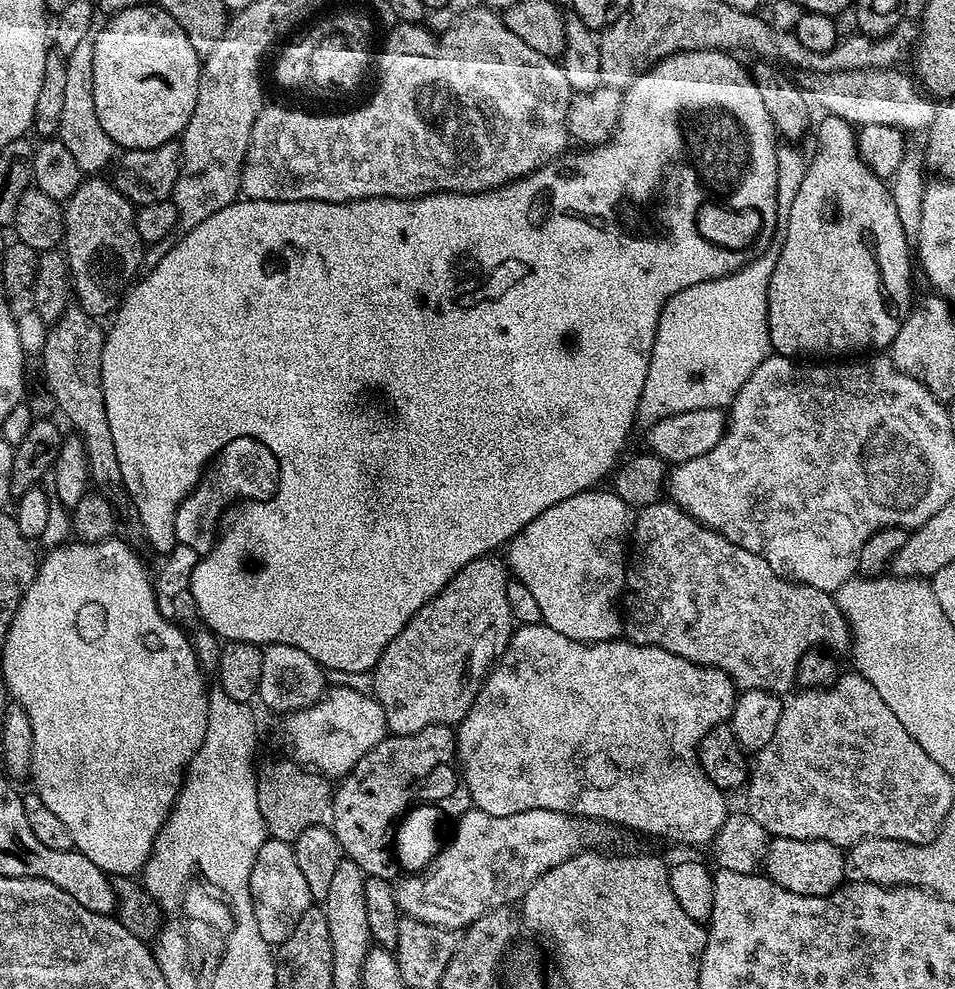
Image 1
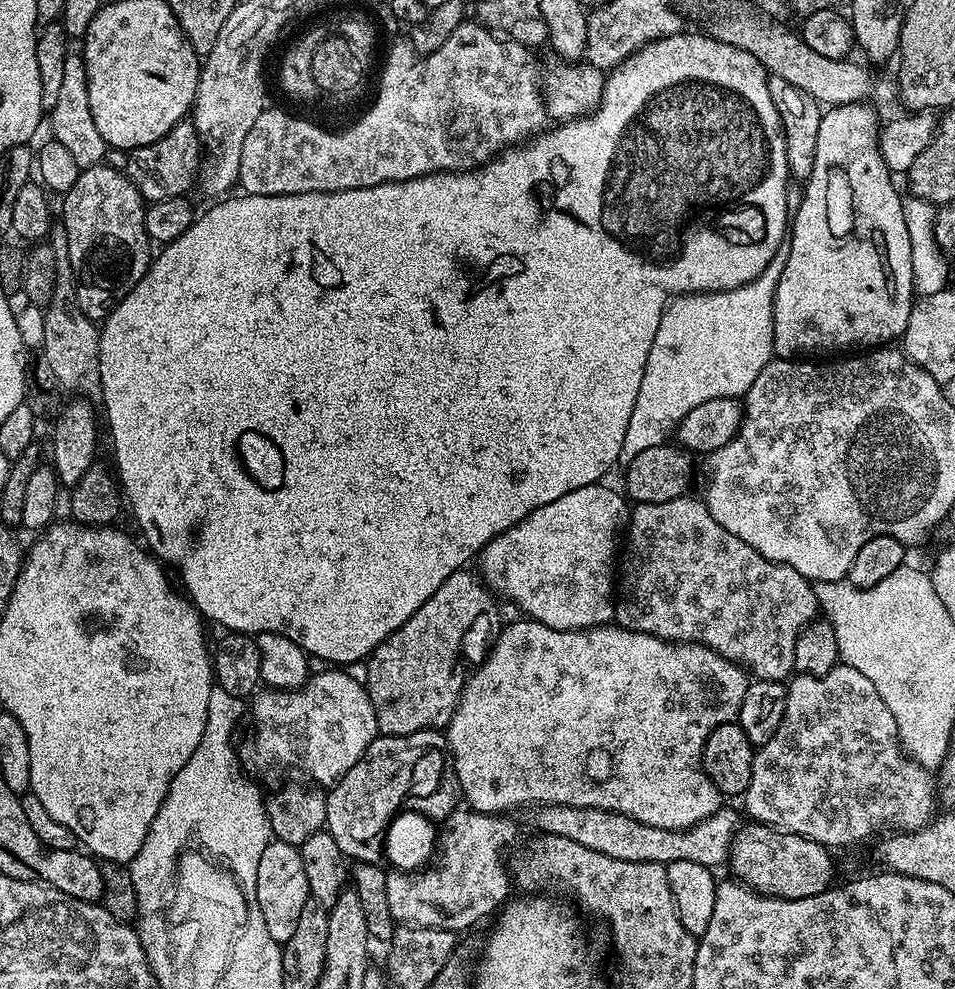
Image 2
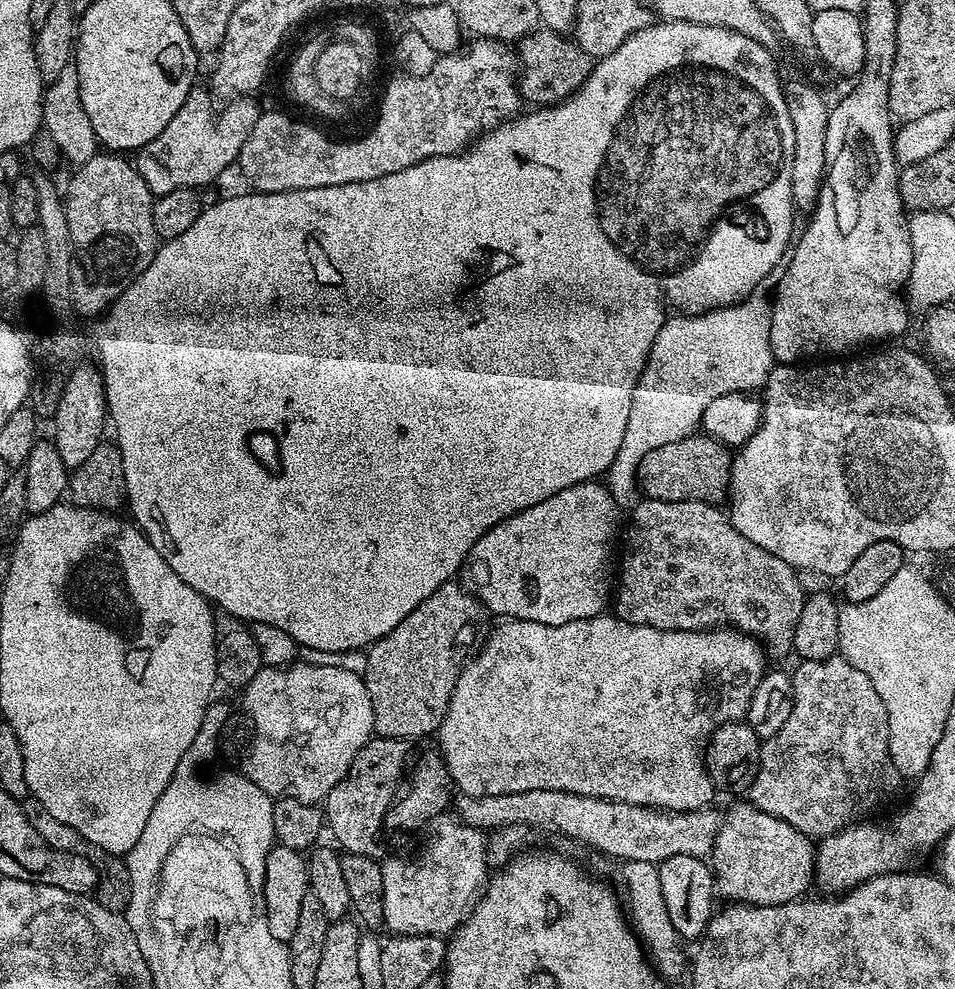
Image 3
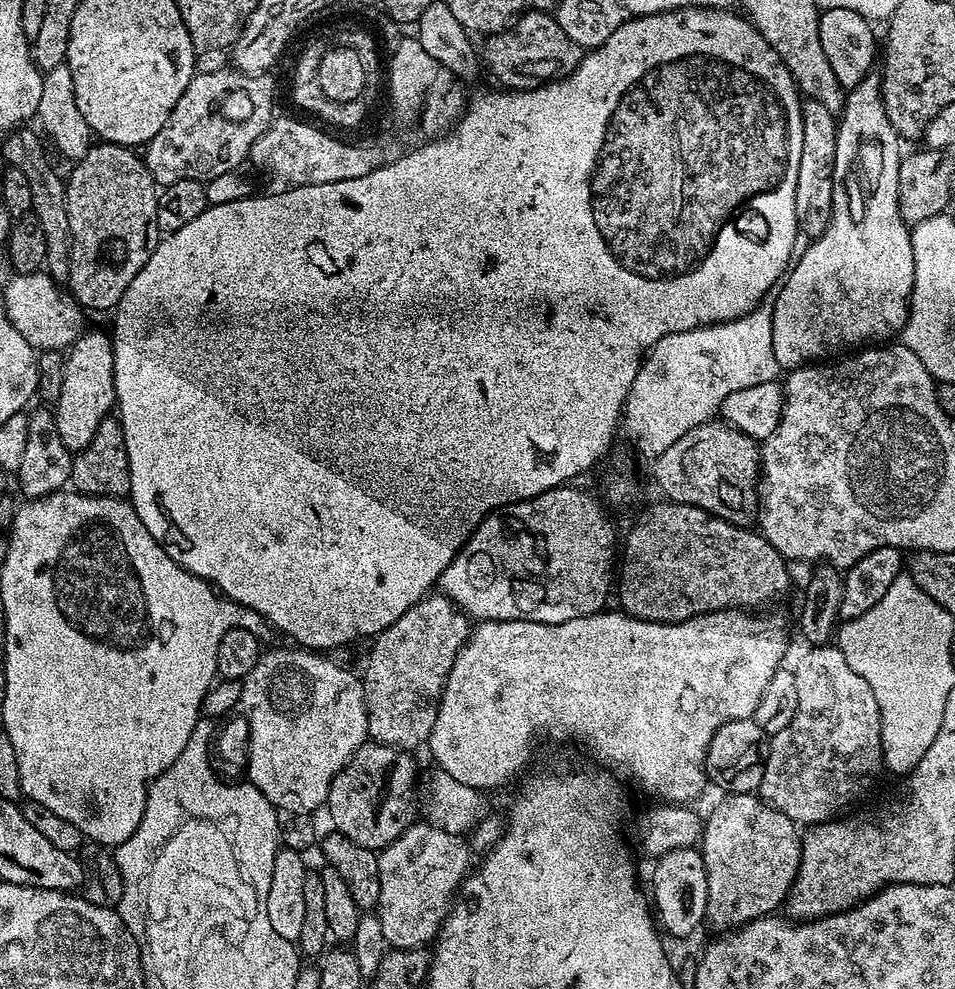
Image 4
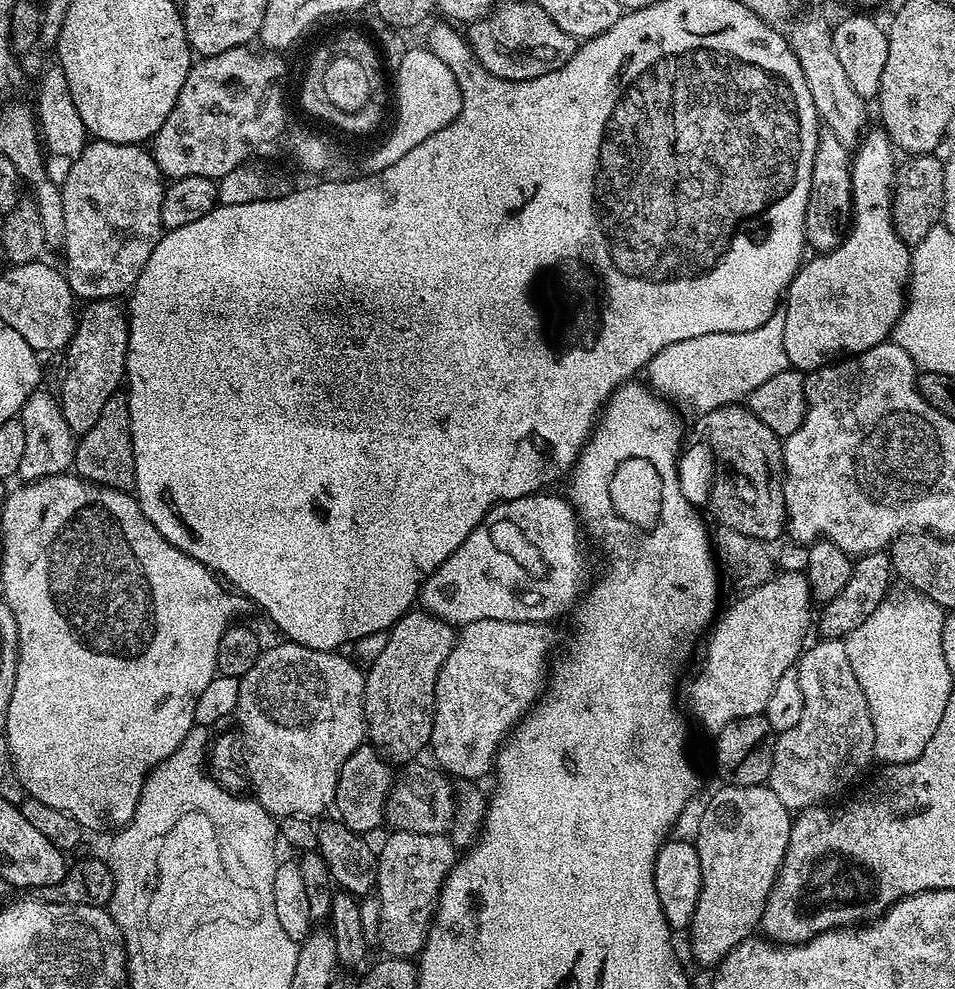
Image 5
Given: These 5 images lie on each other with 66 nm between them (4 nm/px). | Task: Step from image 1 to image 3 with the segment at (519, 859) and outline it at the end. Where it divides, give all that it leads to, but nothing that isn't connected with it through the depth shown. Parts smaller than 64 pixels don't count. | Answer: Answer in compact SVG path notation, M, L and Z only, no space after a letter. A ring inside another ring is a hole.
M456 814L448 815L438 815L427 823L428 841L421 846L417 856L412 856L409 860L404 856L392 856L381 863L384 928L390 930L389 933L397 936L447 937L464 923L464 919L476 909L476 903L484 895L490 879L488 840L485 833L468 825Z

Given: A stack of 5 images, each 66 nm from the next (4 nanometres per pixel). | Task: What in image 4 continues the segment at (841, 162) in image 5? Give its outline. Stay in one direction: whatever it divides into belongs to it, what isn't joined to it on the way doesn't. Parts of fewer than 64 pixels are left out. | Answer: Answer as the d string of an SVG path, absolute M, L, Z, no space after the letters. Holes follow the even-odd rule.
M805 99L802 104L802 162L798 170L796 218L798 228L808 238L823 234L832 217L832 171L836 154L837 117L822 102Z

